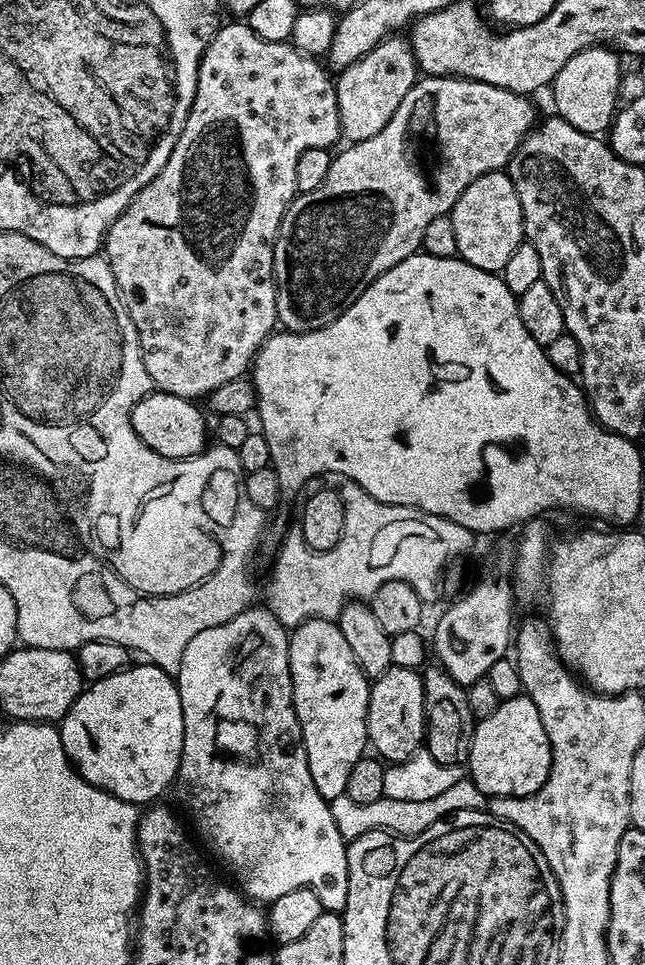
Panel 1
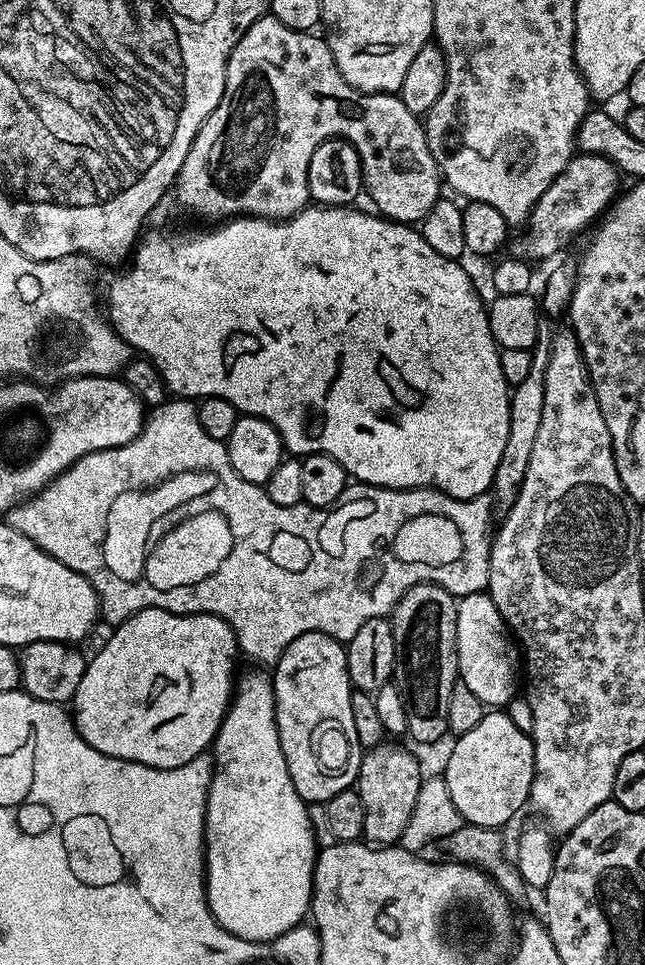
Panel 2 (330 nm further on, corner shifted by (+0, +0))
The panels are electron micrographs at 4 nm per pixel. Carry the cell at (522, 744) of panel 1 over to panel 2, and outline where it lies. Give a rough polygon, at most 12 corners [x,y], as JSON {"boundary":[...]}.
{"boundary":[[492,710],[442,777],[464,822],[500,830],[529,803],[531,735]]}

